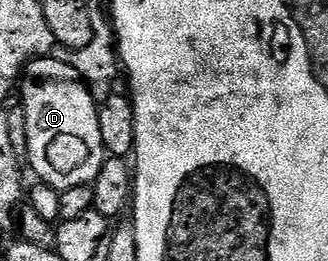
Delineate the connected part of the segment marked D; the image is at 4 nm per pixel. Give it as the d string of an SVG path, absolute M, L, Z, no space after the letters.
M46 57L44 59L35 59L32 63L26 66L23 75L24 78L20 80L19 92L21 91L21 99L19 99L20 106L25 108L25 116L27 117L27 163L33 166L33 171L37 174L36 178L47 184L49 187L54 187L55 190L62 192L67 189L75 189L79 185L91 185L99 177L99 171L103 169L107 152L103 145L103 133L99 133L99 113L97 112L99 103L93 98L92 90L79 78L77 70L70 67L64 58Z

